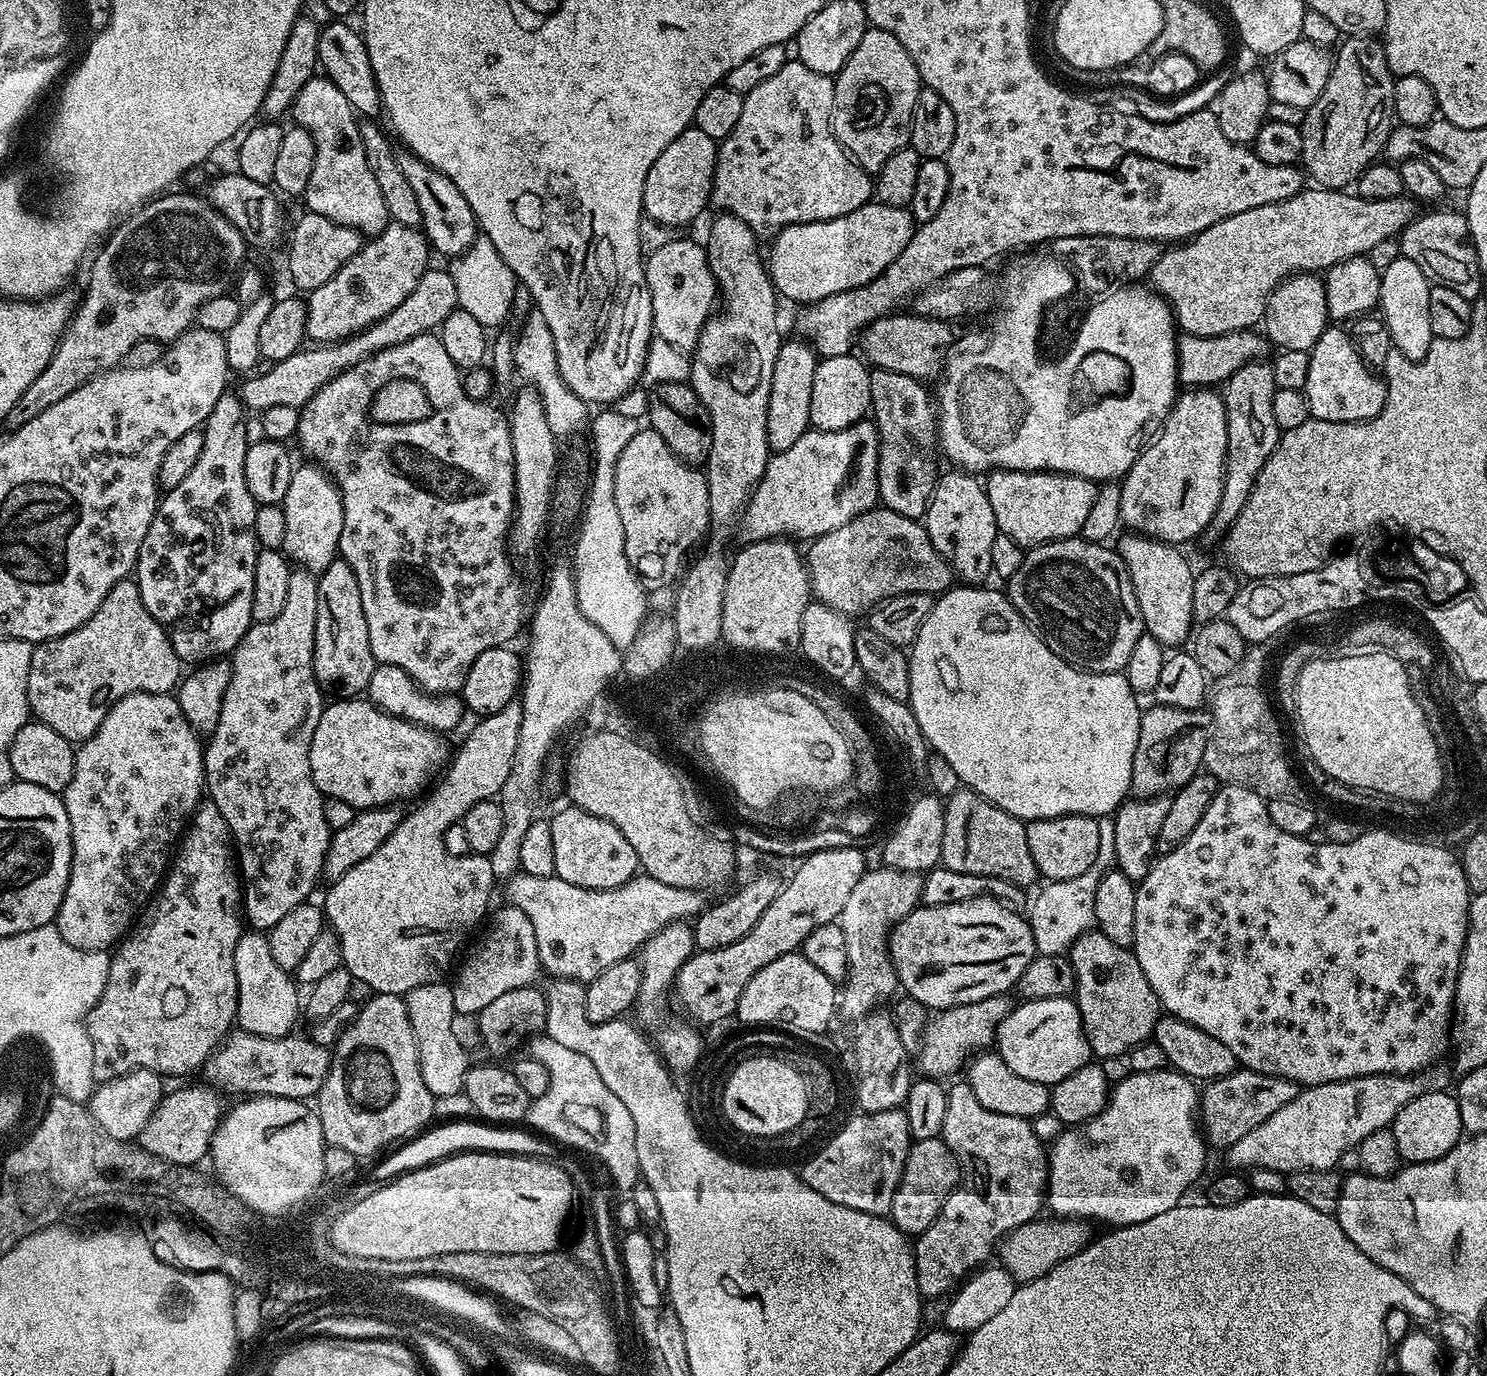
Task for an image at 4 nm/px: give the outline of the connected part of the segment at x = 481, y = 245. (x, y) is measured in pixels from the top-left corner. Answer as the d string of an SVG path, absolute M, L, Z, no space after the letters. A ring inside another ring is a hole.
M477 235L476 240L469 248L460 256L455 257L451 261L450 271L454 278L454 290L458 290L458 306L462 310L466 310L466 314L478 318L478 322L482 322L482 326L486 330L493 330L508 316L508 311L512 308L512 303L516 300L516 288L518 289L518 281L516 275L510 270L510 266L506 266L506 262L502 262L502 254L498 254L498 250L494 250L494 242L490 242L487 236Z

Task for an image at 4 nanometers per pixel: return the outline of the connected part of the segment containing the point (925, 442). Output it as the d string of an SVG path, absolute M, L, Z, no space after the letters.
M875 368L871 371L870 376L870 396L871 396L871 413L873 423L877 427L879 434L879 462L878 462L878 484L881 505L885 508L894 510L895 513L902 514L903 517L912 519L921 519L925 512L928 511L928 504L932 500L932 495L936 489L938 471L936 472L936 456L938 457L938 408L934 403L934 396L927 392L927 388L921 381L914 379L910 375L900 374L897 371L884 370Z

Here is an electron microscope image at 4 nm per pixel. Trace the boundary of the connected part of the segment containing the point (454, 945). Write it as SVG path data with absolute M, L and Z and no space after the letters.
M518 702L507 704L498 710L498 714L490 714L475 722L476 729L461 742L457 752L455 749L440 785L438 782L431 789L432 794L426 800L421 799L421 804L401 819L394 834L390 834L370 858L358 862L354 870L346 870L342 878L331 881L329 888L332 889L322 899L327 923L342 946L343 967L348 969L353 981L360 983L361 980L366 987L372 988L368 990L373 993L407 994L418 986L437 983L443 977L440 975L451 966L468 931L488 912L492 887L498 884L498 877L487 862L450 854L450 850L446 850L444 835L450 826L463 821L470 806L499 797L510 774L510 766L514 766L518 730L522 730L522 706Z

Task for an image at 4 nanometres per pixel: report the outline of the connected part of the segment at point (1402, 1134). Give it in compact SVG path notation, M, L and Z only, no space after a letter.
M1448 1090L1423 1092L1418 1098L1406 1102L1393 1118L1390 1131L1398 1142L1401 1161L1408 1164L1425 1164L1442 1158L1462 1139L1464 1127L1455 1095Z

